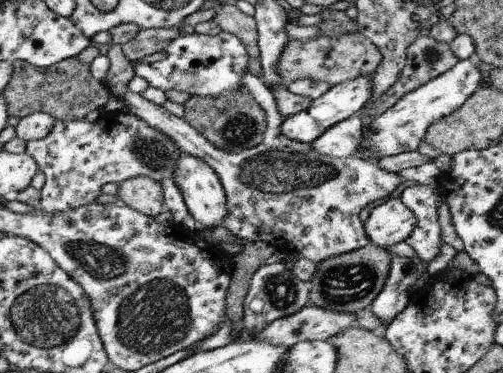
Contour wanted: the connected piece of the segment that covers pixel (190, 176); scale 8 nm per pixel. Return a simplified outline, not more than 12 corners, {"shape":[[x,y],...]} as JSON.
{"shape":[[198,157],[174,163],[190,217],[202,228],[228,215],[216,173]]}

